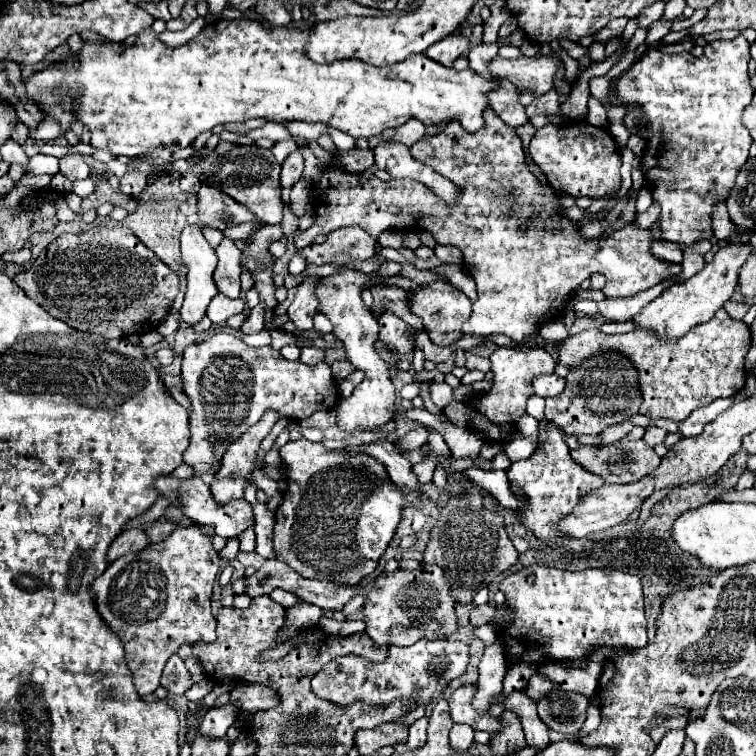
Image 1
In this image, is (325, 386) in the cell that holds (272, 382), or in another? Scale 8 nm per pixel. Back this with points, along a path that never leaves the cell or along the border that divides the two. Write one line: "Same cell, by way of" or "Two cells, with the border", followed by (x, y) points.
Same cell, by way of (290, 382), (303, 384)

